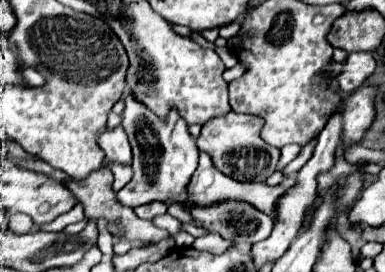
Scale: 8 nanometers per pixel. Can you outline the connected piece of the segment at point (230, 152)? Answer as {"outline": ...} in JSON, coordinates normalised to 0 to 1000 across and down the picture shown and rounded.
{"outline":[[[592,415],[582,430],[556,430],[540,445],[514,511],[509,533],[519,555],[535,555],[551,577],[551,599],[582,636],[597,643],[613,665],[681,665],[681,607],[696,629],[717,629],[727,548],[696,533],[675,504],[675,474],[686,467],[686,438],[665,423],[634,423],[634,415]]]}

